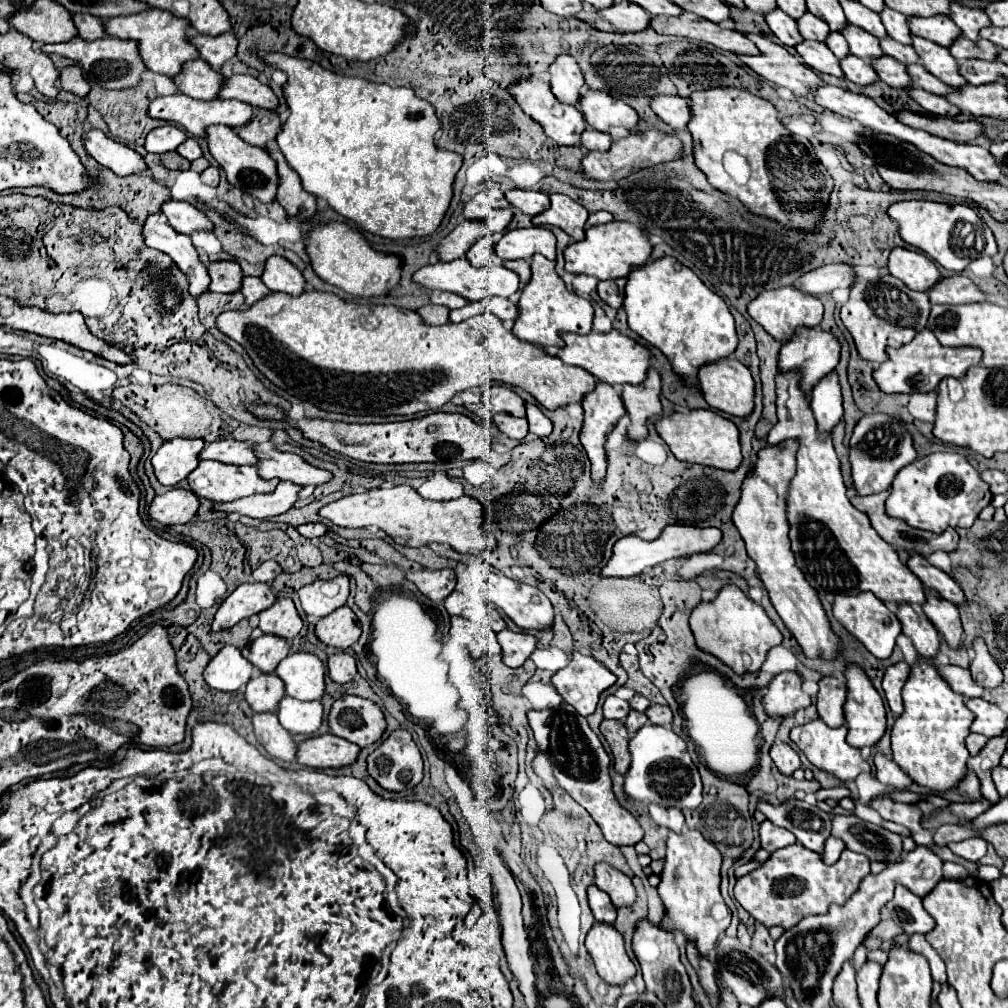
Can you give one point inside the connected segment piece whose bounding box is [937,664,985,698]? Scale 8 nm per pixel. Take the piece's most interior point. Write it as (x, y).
(959, 679)

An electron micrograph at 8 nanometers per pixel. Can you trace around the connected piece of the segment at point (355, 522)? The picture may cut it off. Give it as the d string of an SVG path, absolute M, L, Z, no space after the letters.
M393 486L389 490L367 490L361 494L345 496L337 502L331 502L319 510L321 516L329 518L337 526L347 528L363 528L377 526L387 532L397 544L409 546L427 546L431 542L443 542L455 548L461 554L481 554L485 550L497 548L493 536L489 536L483 528L483 512L481 504L471 496L461 496L449 502L431 502L421 498L411 486Z

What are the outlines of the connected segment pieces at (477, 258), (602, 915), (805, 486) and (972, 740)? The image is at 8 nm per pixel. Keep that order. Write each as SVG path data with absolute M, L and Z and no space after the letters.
M483 236L479 238L467 252L467 260L473 264L473 266L485 266L491 262L491 256L495 252L495 244L491 240L491 236Z
M589 884L587 888L587 898L589 898L589 906L593 910L593 916L597 922L607 922L613 924L615 916L617 916L617 908L613 906L613 902L609 900L609 896L605 896L605 892L597 890L595 884Z
M777 374L777 416L779 422L775 428L769 432L767 442L769 444L779 444L787 438L797 438L799 440L799 450L797 450L797 474L791 480L789 494L787 494L787 518L791 524L791 542L793 542L793 552L797 558L797 566L809 580L809 584L819 592L819 594L861 594L861 592L873 592L877 598L883 602L895 602L895 604L925 604L925 592L921 580L905 566L899 562L899 556L893 546L889 546L871 526L869 516L865 512L859 512L849 496L847 488L841 478L839 470L839 460L833 450L831 438L827 434L819 434L813 412L809 408L807 398L803 392L799 392L797 386L799 376L797 374Z
M969 734L967 736L967 750L969 750L969 754L971 756L975 756L983 746L985 746L985 736L981 736L981 734Z

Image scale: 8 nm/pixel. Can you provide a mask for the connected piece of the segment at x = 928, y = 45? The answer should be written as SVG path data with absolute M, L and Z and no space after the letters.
M911 36L913 38L913 48L919 54L919 62L939 80L943 80L949 86L957 86L963 84L965 78L957 72L957 60L953 60L953 56L949 54L949 50L945 46L933 44L931 40L919 38L919 36Z

